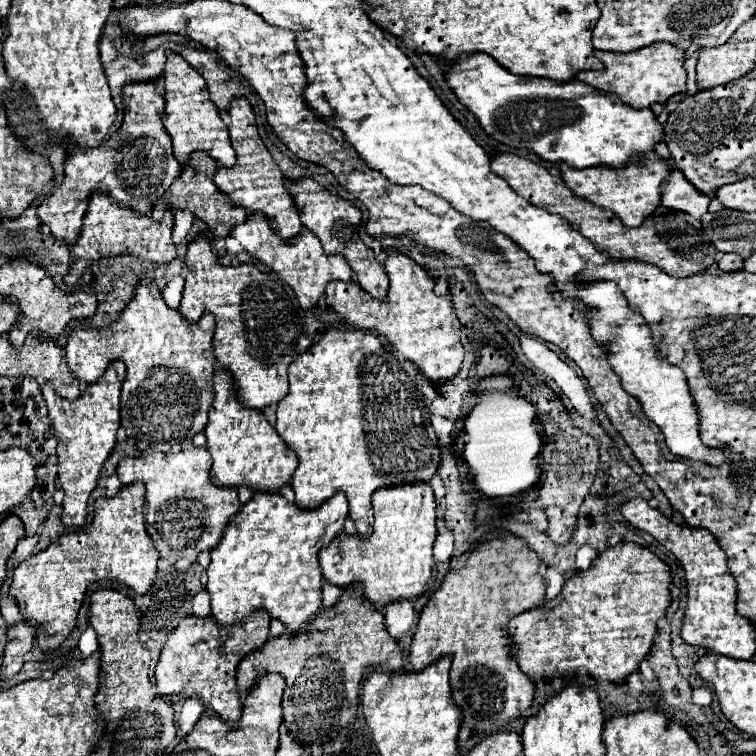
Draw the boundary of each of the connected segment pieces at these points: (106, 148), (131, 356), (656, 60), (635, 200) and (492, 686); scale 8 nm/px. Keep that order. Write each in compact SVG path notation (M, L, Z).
M155 82L127 84L123 88L123 104L125 112L121 128L97 148L71 148L65 162L63 184L37 206L41 222L65 244L75 244L81 236L83 218L95 190L105 190L115 202L131 208L139 216L147 216L155 202L183 172L171 152L171 138L161 124L165 100L157 94Z
M141 280L133 300L121 312L121 316L107 328L99 330L73 330L65 358L67 366L75 380L83 380L87 384L95 384L99 376L107 370L107 366L115 360L121 360L127 366L125 386L121 392L121 426L125 428L127 438L131 438L141 454L145 452L171 452L179 450L185 442L191 442L195 434L205 430L207 410L213 402L213 368L215 356L211 350L211 340L215 332L213 314L205 312L199 322L187 322L179 310L171 310L155 282Z
M669 42L649 44L629 54L613 54L613 52L603 52L603 50L595 50L593 54L603 62L605 68L601 72L593 72L593 70L577 72L577 78L597 90L615 92L625 104L633 108L649 108L655 102L665 104L671 96L685 92L687 72L683 70L683 62L685 62L683 50L671 46Z
M643 158L639 164L629 164L627 168L613 170L605 166L593 166L585 170L575 170L567 164L561 164L561 176L565 180L565 186L583 200L589 200L591 204L597 204L599 208L611 210L625 226L639 226L661 202L661 184L669 176L673 166L669 166L665 160L653 160Z
M502 529L484 534L459 562L461 566L445 576L439 590L423 608L409 660L413 670L421 672L441 656L453 656L449 682L453 702L465 706L461 708L461 724L479 736L489 736L501 728L499 720L503 724L517 718L531 706L533 682L511 656L507 622L519 612L543 604L545 580L539 574L537 554L523 540Z

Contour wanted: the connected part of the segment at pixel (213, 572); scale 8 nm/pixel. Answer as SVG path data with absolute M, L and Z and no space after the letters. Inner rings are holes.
M255 492L253 498L233 516L221 542L211 550L211 564L207 568L207 592L211 596L215 622L219 626L233 626L249 614L263 610L271 618L281 620L289 632L297 632L299 626L321 608L323 574L317 554L343 532L345 518L347 498L341 492L313 510L301 510L297 504L289 504L279 492Z

